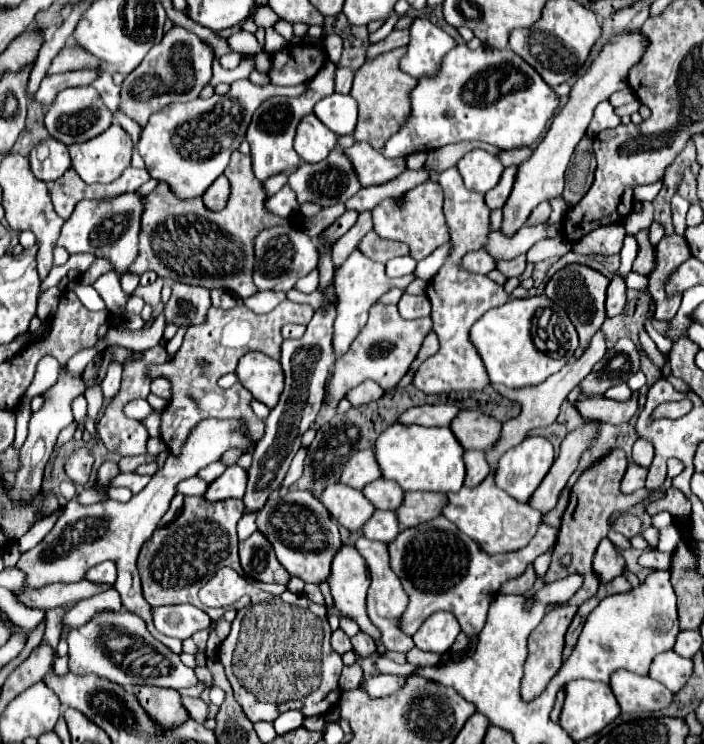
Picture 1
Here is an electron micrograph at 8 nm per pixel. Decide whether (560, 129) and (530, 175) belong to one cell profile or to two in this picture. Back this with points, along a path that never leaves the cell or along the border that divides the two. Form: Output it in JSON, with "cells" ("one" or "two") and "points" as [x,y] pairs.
{"cells":"one","points":[[549,152]]}

